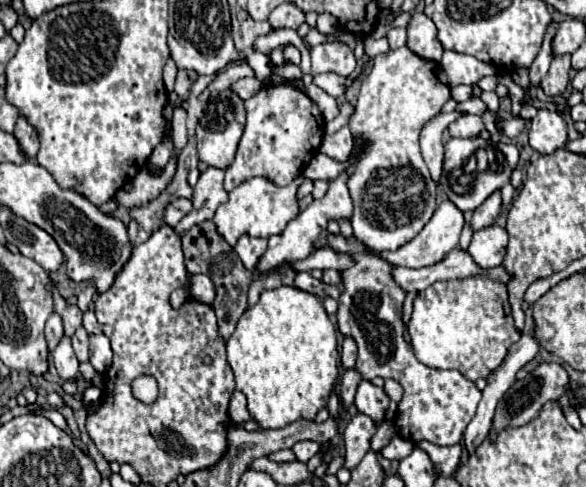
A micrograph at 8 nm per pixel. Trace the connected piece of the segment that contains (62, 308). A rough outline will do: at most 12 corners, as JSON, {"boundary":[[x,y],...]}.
{"boundary":[[59,290],[51,292],[55,312],[61,314],[65,334],[73,336],[81,326],[83,312],[69,306]]}

